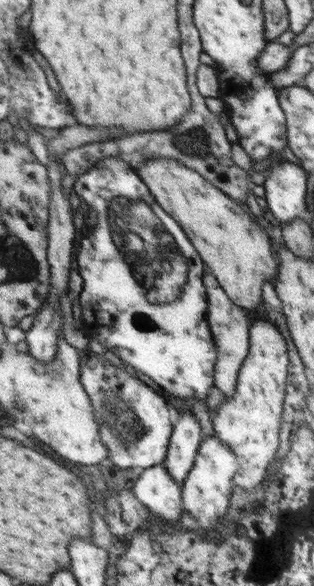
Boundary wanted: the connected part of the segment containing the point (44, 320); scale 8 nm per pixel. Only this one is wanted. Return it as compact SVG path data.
M42 302L32 326L26 330L25 342L28 353L39 362L47 364L54 359L58 341L56 331L61 327L60 320L60 310Z

